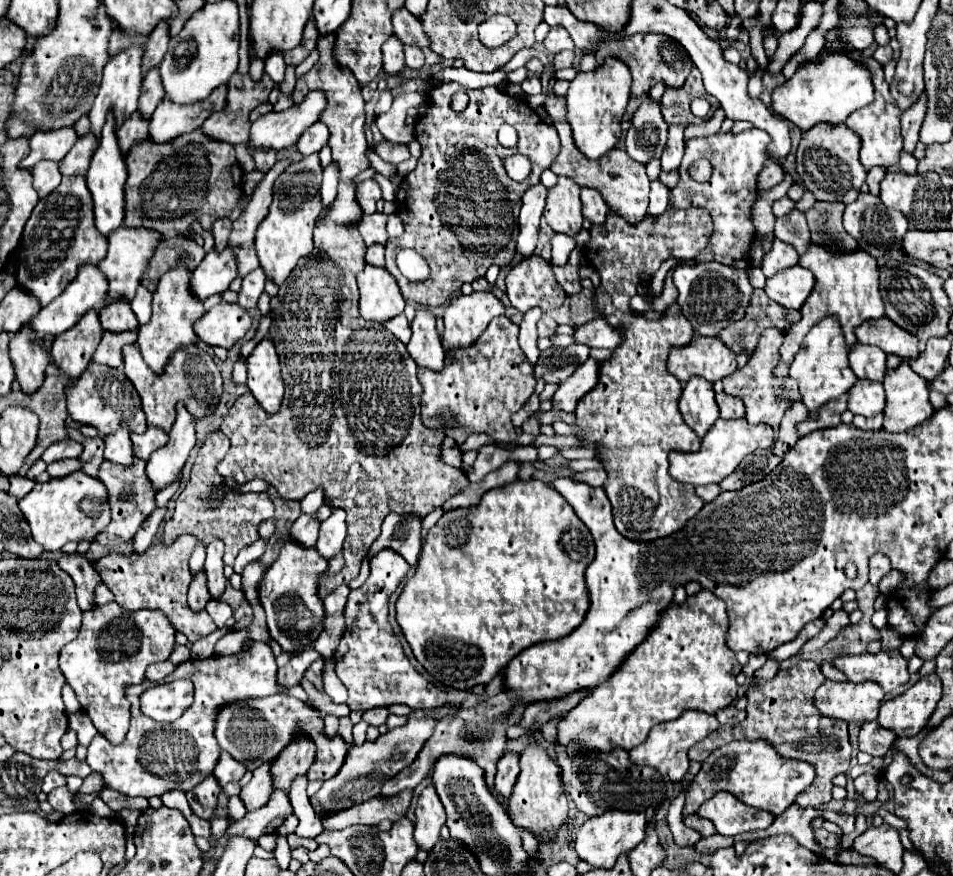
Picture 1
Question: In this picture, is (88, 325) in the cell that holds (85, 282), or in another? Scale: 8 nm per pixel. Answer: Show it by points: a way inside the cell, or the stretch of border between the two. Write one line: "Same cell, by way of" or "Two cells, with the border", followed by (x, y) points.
Two cells, with the border (53, 338), (57, 338), (58, 335), (69, 331), (88, 311), (98, 311)

